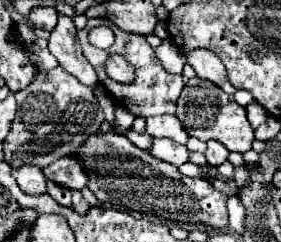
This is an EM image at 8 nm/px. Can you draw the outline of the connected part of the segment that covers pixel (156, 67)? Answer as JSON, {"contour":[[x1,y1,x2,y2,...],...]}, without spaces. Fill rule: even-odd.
{"contour":[[89,18,87,20,87,26,83,30,77,32,79,36,79,42,81,42,81,48,83,48,83,56,89,60,89,64,95,68,97,76,99,76,99,82,111,92,113,100,121,106,125,106,131,114,135,116,155,116,155,114,175,114,175,104,177,104,177,98,185,86,183,82,183,76,181,74,171,74,167,72,159,58,155,56,153,48,147,44,147,40,139,34,131,34,131,32,123,32,119,30,119,26,115,26,113,22,109,22,107,18],[95,26,109,26,113,32,115,32,115,42,113,46,105,48,105,50,99,50,97,46,93,46,89,42,89,30,95,28],[111,54,119,54,123,58,127,58,127,62,135,68,135,80,131,84,121,84,121,82,115,82,107,76,105,72,105,60,111,56]]}

